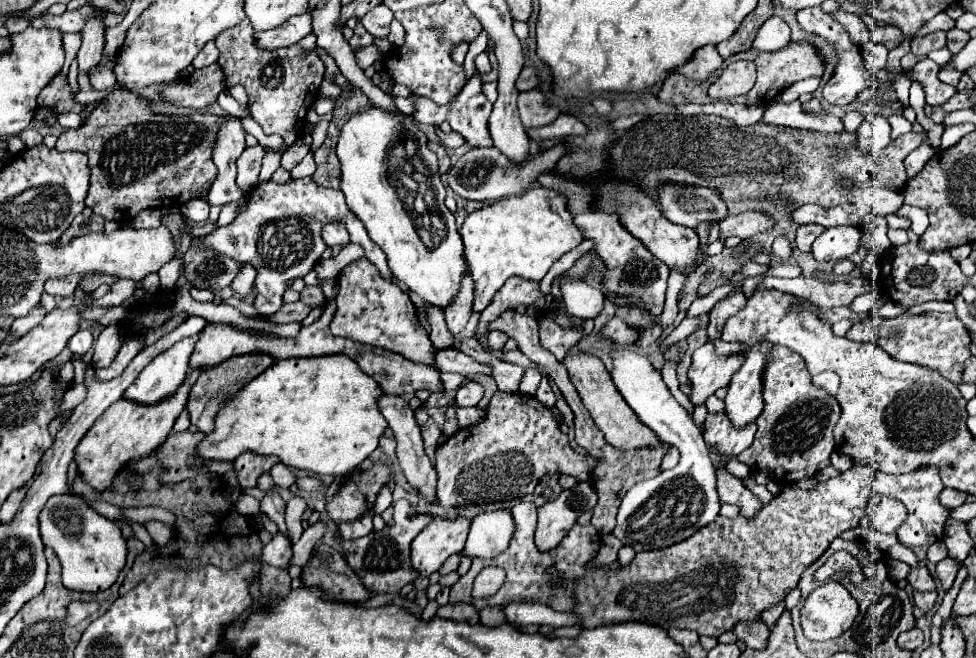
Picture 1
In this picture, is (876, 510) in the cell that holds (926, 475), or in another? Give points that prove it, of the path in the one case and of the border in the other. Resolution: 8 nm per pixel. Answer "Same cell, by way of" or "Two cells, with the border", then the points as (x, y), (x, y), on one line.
Two cells, with the border (876, 493), (898, 500), (907, 508), (907, 520), (901, 524), (896, 534)

